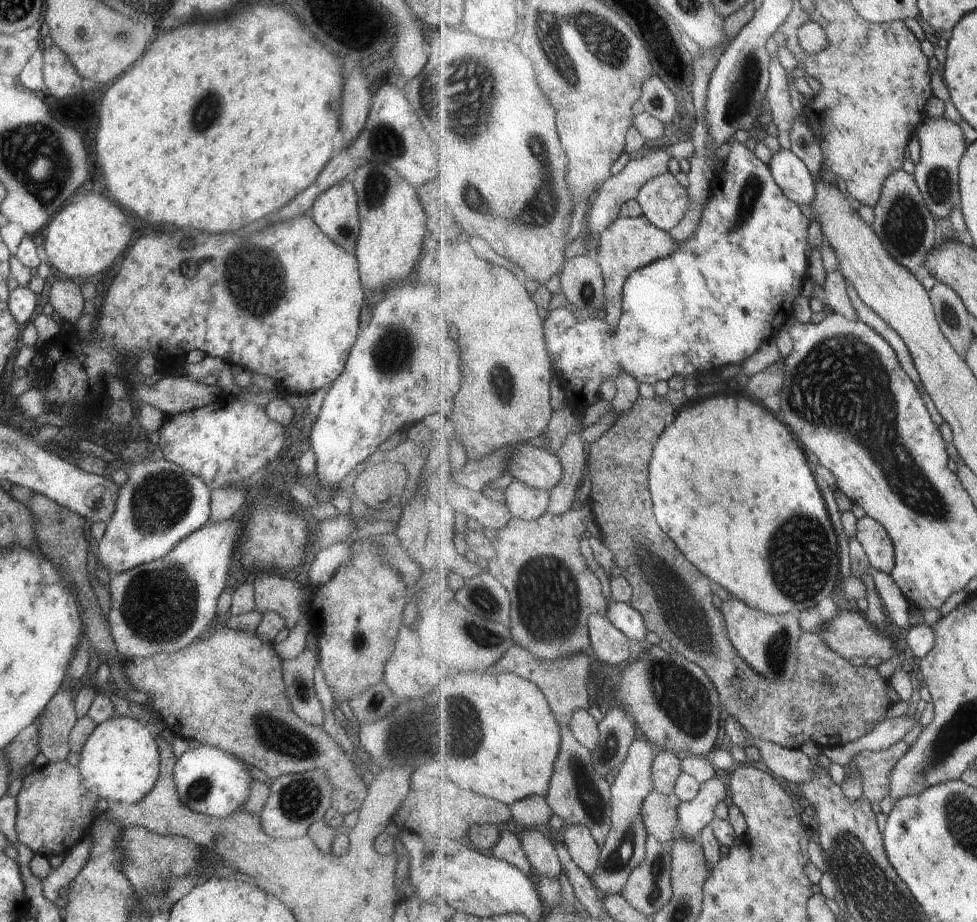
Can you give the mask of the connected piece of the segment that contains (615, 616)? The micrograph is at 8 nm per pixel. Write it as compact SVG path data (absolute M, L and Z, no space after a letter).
M611 603L608 608L608 618L617 626L627 637L635 641L645 644L645 636L647 636L647 624L645 618L639 610L635 610L631 604Z

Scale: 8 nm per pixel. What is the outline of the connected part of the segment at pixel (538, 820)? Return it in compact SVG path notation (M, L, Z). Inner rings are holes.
M531 796L510 805L512 818L517 828L529 828L548 824L553 815L546 798Z

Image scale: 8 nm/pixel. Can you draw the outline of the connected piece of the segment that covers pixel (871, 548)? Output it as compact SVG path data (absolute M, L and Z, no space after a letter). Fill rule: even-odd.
M865 515L858 520L857 537L874 571L887 575L895 569L894 542L885 526Z

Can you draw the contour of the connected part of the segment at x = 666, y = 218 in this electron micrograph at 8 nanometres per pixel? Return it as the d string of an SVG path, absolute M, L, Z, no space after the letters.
M671 171L647 182L636 200L641 204L644 216L666 232L681 224L690 204L687 189Z

